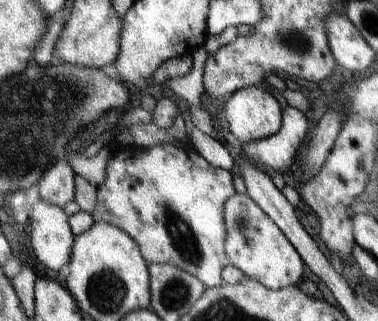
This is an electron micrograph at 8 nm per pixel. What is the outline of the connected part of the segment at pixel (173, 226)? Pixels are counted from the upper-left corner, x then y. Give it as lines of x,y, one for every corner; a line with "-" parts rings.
157,144
150,148
141,148
135,146
116,147
113,153
106,159
105,181
97,188
95,209
92,216
95,222
109,222
111,225
122,229
135,243
139,246
143,259
149,264
170,263
180,267
183,271
189,272
197,276
206,288
216,288
224,284
222,271
225,266
229,266
229,260
224,250
224,239
226,229
224,226
224,203
227,199
232,198
236,194
232,172
213,167
207,163
201,155
199,155
191,145
179,147
175,144

